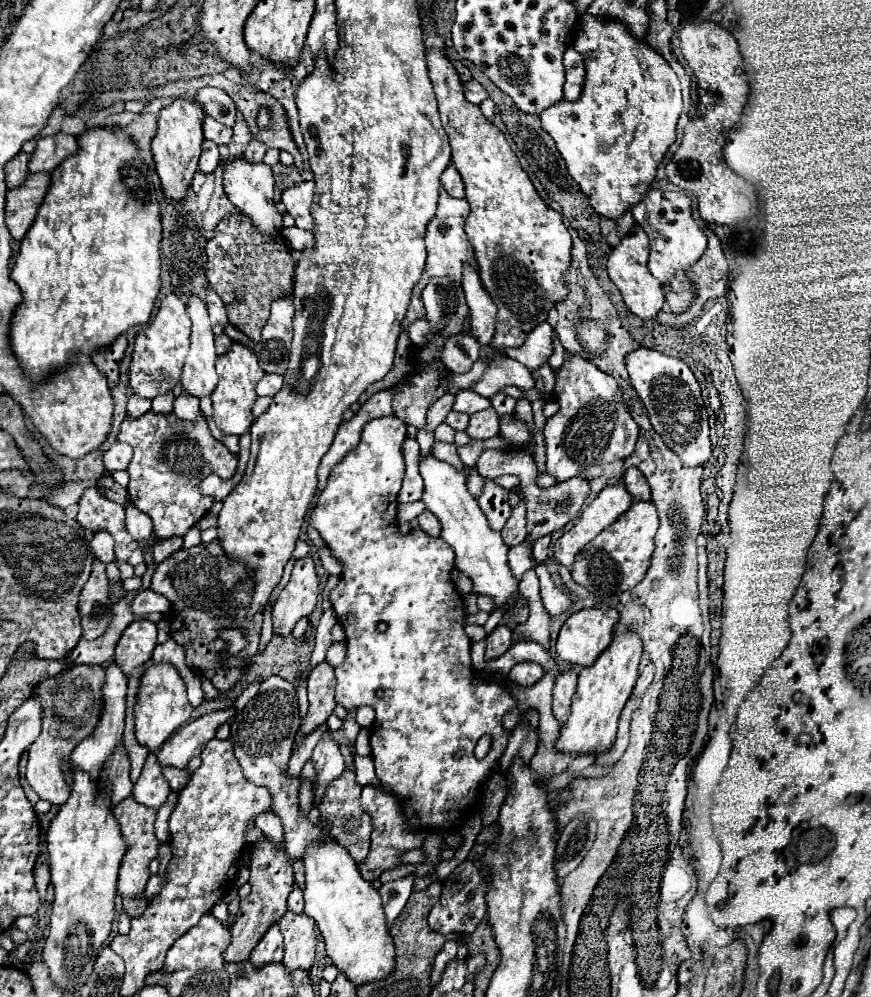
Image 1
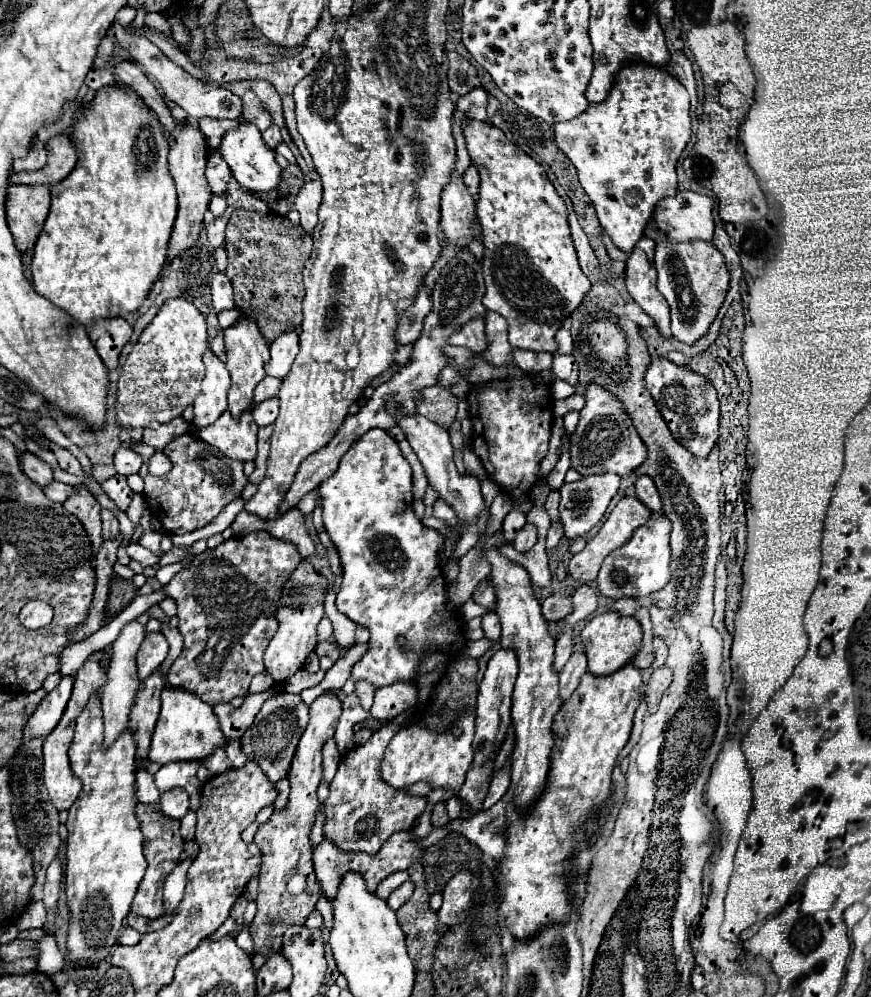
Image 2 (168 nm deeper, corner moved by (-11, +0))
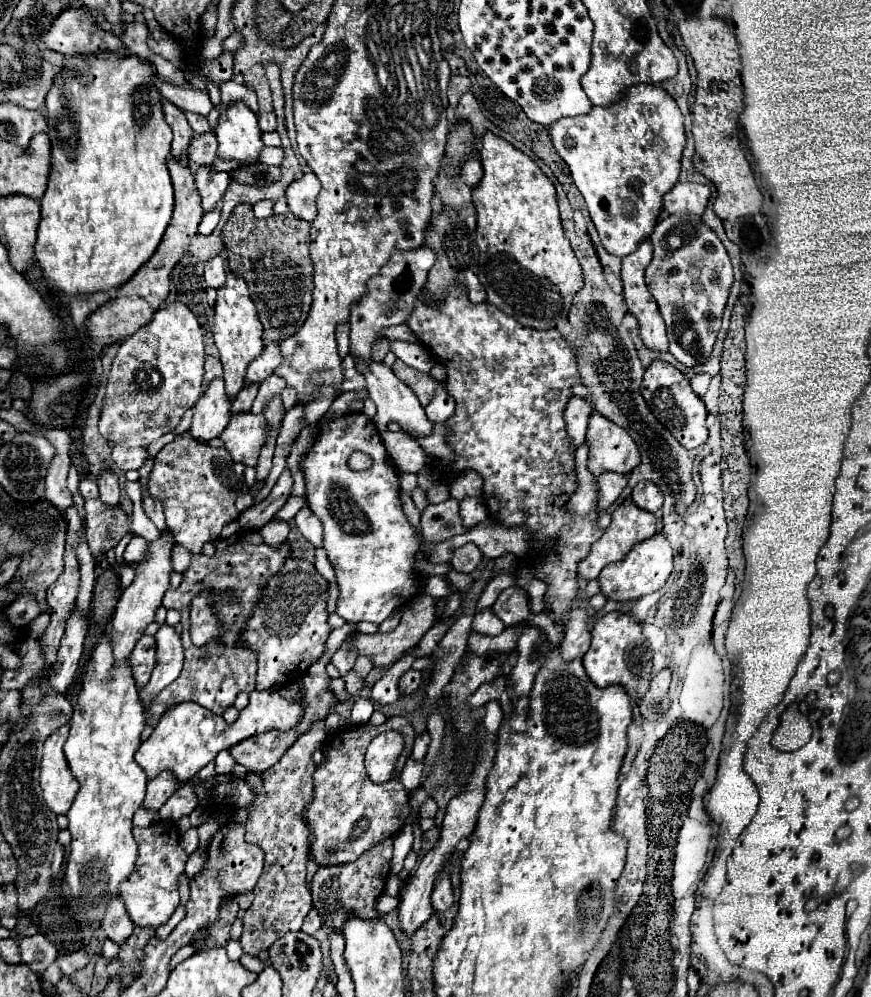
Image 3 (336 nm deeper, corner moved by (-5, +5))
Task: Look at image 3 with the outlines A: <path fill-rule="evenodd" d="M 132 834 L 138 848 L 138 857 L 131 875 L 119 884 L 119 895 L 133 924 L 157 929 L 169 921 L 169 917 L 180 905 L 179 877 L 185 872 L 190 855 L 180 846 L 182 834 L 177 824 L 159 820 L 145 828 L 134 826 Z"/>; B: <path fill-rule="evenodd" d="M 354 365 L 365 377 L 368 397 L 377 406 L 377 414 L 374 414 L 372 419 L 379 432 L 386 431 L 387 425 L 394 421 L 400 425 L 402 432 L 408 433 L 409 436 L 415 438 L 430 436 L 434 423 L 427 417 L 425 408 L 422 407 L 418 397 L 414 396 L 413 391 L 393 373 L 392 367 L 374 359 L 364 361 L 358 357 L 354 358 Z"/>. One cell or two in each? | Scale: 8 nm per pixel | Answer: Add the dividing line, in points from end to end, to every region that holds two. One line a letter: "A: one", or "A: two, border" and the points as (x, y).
A: one
B: one

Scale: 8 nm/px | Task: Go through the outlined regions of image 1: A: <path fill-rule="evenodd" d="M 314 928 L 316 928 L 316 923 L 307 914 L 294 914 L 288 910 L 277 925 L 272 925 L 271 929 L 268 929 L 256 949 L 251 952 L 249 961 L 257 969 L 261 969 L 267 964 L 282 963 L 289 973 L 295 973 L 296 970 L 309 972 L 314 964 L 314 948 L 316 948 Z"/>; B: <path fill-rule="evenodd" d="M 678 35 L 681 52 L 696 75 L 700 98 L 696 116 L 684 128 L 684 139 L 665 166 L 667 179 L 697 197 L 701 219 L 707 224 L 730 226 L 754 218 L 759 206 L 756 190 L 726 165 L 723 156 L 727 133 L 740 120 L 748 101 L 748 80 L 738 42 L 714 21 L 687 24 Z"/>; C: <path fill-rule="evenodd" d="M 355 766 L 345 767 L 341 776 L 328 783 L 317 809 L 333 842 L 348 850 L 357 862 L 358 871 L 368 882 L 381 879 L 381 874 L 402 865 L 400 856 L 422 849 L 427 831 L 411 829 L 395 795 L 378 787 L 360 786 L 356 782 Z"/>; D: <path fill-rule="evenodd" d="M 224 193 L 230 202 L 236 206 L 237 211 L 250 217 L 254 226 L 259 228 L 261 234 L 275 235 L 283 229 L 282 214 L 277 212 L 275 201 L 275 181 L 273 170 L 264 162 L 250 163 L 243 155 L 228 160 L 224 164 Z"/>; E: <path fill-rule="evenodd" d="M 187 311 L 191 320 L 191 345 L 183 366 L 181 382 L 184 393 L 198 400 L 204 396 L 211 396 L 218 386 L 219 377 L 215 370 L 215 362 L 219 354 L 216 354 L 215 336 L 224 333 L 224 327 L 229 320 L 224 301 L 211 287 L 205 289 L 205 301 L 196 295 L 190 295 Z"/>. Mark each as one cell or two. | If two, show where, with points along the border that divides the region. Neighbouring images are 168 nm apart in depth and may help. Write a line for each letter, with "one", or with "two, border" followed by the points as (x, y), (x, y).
A: two, border (277, 925), (283, 945), (282, 962)
B: one
C: two, border (363, 787), (360, 802), (371, 818), (372, 830), (369, 850), (363, 860), (357, 863)
D: one
E: two, border (205, 301), (211, 331), (215, 335)

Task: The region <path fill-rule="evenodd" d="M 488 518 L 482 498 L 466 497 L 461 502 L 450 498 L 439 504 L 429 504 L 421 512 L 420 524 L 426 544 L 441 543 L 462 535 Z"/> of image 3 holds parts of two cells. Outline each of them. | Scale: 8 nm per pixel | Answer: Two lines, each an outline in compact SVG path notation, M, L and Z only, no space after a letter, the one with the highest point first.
M466 497L459 502L459 516L465 529L472 529L488 518L488 511L482 498Z
M450 498L439 504L429 504L421 512L420 524L426 544L441 543L455 535L468 533L459 516L459 502Z

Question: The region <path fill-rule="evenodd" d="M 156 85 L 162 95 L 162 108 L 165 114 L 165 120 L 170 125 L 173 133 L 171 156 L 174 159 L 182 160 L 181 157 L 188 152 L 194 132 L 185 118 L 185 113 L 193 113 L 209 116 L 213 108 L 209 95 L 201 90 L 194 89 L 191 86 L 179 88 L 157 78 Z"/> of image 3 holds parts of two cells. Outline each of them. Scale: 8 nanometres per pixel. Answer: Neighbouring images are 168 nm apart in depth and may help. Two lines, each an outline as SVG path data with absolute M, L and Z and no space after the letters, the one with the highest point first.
M159 77L156 79L156 85L160 89L162 98L176 105L184 113L190 112L206 117L209 116L209 112L213 108L211 99L206 92L204 93L191 86L179 88L179 86L170 84Z
M162 98L162 108L165 114L165 120L170 125L173 133L171 156L174 159L182 160L181 157L188 152L194 132L185 118L185 113L180 111L176 105Z

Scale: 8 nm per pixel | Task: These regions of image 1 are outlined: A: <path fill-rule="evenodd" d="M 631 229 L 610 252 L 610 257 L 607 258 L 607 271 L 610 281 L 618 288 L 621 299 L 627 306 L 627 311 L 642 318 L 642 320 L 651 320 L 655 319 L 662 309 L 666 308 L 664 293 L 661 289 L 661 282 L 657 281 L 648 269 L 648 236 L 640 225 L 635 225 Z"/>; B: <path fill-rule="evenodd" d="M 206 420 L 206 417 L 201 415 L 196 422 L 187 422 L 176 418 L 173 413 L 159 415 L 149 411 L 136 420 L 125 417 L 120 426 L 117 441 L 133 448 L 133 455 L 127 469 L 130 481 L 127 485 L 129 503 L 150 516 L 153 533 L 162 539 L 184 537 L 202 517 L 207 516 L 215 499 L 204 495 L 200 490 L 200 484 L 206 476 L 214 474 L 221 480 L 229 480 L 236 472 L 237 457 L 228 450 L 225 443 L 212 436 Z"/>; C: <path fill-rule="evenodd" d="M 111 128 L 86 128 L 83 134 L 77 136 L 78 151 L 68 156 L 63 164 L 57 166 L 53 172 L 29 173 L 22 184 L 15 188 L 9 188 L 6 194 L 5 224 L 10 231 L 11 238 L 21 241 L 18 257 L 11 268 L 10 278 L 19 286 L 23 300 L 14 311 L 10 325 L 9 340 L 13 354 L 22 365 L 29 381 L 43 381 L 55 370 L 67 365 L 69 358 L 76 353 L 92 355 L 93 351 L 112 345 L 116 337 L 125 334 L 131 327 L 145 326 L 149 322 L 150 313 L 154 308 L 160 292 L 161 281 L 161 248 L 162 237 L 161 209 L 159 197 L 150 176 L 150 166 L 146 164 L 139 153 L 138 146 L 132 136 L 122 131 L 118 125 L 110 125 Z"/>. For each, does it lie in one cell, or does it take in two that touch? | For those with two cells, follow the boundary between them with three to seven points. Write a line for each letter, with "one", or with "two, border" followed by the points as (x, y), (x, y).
A: one
B: one
C: two, border (50, 173), (49, 186), (35, 213), (31, 226), (21, 240)

